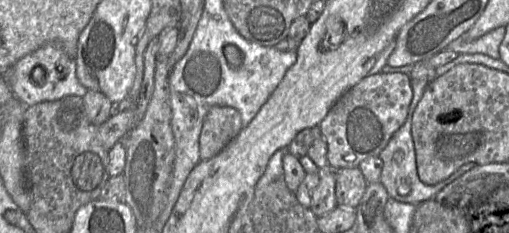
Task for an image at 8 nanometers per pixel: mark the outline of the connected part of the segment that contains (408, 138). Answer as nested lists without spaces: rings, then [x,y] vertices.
[[[427,78],[411,79],[413,95],[408,109],[407,118],[404,124],[393,134],[386,147],[381,151],[381,153],[378,156],[383,161],[380,182],[386,188],[388,196],[399,202],[415,205],[418,205],[426,200],[433,199],[435,195],[439,191],[441,191],[445,186],[453,182],[455,179],[463,175],[465,172],[477,166],[477,164],[475,163],[466,163],[462,165],[447,179],[435,185],[427,185],[420,180],[417,171],[416,152],[412,137],[412,119],[415,108],[417,107],[419,101],[423,97],[425,88],[427,87],[428,83],[429,82]]]

